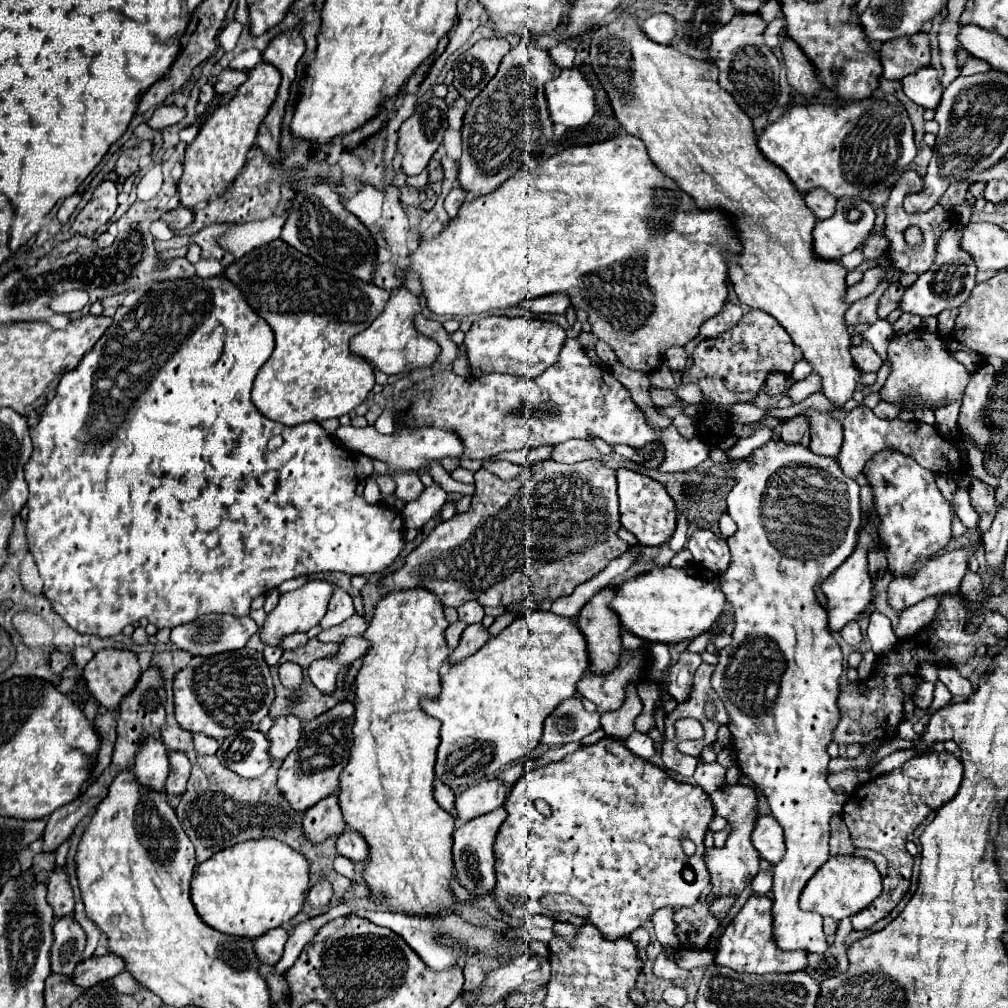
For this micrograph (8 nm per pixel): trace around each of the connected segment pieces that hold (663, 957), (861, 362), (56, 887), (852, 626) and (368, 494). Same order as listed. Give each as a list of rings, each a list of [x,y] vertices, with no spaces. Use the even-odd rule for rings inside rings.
[[[666,953],[658,955],[656,965],[654,965],[654,973],[656,973],[656,977],[662,977],[662,979],[684,979],[684,981],[690,979],[690,973],[686,969],[680,969],[674,963],[674,959]]]
[[[864,341],[864,343],[858,345],[858,347],[852,347],[850,353],[852,353],[852,361],[854,361],[856,369],[862,371],[862,373],[878,371],[880,365],[882,365],[878,353],[872,349],[872,345],[870,345],[868,341]]]
[[[64,869],[50,873],[46,901],[54,909],[56,917],[72,915],[72,911],[74,911],[74,897],[72,897],[72,887],[68,883],[68,875],[64,873]]]
[[[850,621],[842,631],[840,631],[842,639],[848,643],[848,645],[858,645],[860,639],[862,639],[862,633],[860,633],[860,625],[856,621]]]
[[[368,477],[366,479],[366,489],[364,489],[364,497],[366,497],[366,501],[368,503],[378,503],[378,499],[380,499],[380,491],[378,491],[378,483],[372,479],[372,477]]]

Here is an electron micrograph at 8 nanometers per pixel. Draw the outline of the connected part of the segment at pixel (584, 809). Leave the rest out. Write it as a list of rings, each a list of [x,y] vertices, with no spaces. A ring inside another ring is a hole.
[[[604,737],[600,739],[598,743],[594,745],[586,745],[586,747],[580,747],[576,753],[572,755],[566,755],[562,761],[558,763],[550,763],[546,767],[540,767],[540,769],[534,769],[530,773],[526,773],[514,787],[512,787],[512,793],[508,795],[508,801],[506,801],[506,811],[508,811],[508,817],[506,821],[502,823],[498,835],[496,835],[496,843],[494,843],[494,857],[496,857],[496,885],[492,889],[494,897],[496,897],[496,903],[500,907],[500,911],[504,915],[512,915],[516,919],[524,919],[528,915],[548,915],[548,913],[542,913],[540,909],[540,899],[548,893],[566,893],[566,895],[572,895],[576,899],[580,899],[584,905],[588,905],[590,909],[590,917],[592,917],[592,923],[600,929],[600,933],[608,939],[618,939],[618,937],[626,937],[632,929],[636,927],[642,927],[646,921],[650,921],[650,917],[654,915],[654,911],[670,905],[670,907],[686,907],[686,905],[694,905],[702,899],[702,895],[706,893],[708,889],[708,871],[704,869],[704,835],[708,831],[708,825],[714,817],[714,807],[712,807],[712,801],[710,797],[698,787],[698,785],[686,785],[686,783],[678,783],[674,779],[670,779],[660,767],[652,765],[650,761],[646,759],[640,759],[640,757],[634,757],[634,753],[630,753],[622,741],[618,739],[612,739],[612,737]],[[536,799],[544,799],[550,807],[552,807],[552,815],[550,817],[542,817],[534,803]],[[682,837],[688,837],[690,841],[694,841],[696,845],[696,855],[688,857],[684,855],[682,851],[682,845],[680,845],[680,839]],[[684,867],[690,867],[694,871],[694,881],[692,883],[686,883],[682,879],[682,869]],[[512,893],[518,893],[526,899],[526,905],[524,907],[514,907],[510,903],[510,895]]]

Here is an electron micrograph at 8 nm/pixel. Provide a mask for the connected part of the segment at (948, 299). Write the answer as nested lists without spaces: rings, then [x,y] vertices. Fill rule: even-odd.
[[[954,223],[948,231],[942,233],[940,241],[938,241],[938,249],[936,249],[936,259],[930,265],[928,273],[922,273],[910,287],[906,287],[898,309],[904,313],[912,313],[918,317],[930,317],[930,315],[938,315],[944,309],[954,309],[960,307],[972,293],[972,289],[976,287],[976,265],[972,261],[972,257],[968,257],[968,253],[962,253],[960,249],[960,233],[962,233],[962,225]]]

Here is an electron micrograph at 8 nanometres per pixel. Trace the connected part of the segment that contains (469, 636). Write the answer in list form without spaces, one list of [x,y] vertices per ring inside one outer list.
[[[482,625],[466,627],[464,633],[462,633],[462,639],[460,639],[460,645],[450,655],[450,663],[456,663],[456,661],[460,661],[460,659],[464,659],[464,657],[468,657],[472,653],[476,653],[488,639],[490,639],[490,633]]]

